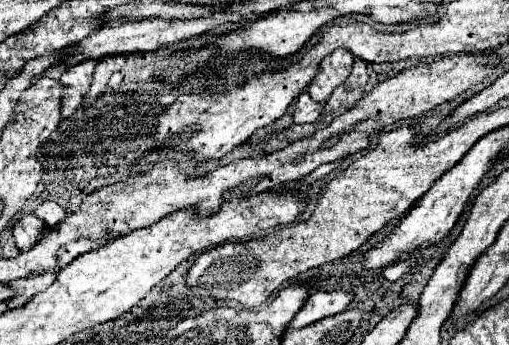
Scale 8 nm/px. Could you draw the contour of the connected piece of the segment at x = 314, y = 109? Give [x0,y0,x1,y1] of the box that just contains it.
[293,91,323,125]

